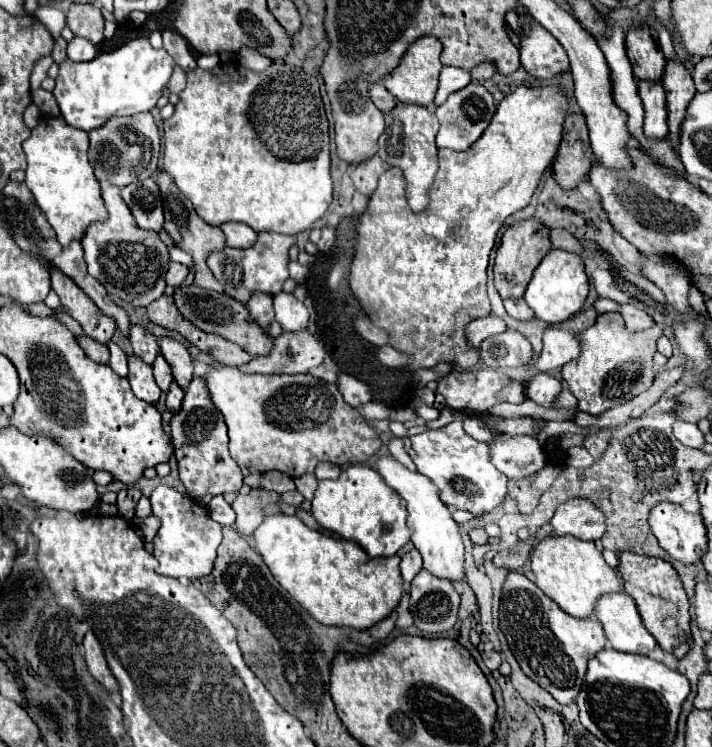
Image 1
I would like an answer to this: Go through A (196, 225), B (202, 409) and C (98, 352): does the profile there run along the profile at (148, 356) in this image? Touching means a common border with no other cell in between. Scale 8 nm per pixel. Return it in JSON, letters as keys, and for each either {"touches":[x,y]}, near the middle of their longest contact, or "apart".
{"A":"apart","B":"apart","C":"apart"}

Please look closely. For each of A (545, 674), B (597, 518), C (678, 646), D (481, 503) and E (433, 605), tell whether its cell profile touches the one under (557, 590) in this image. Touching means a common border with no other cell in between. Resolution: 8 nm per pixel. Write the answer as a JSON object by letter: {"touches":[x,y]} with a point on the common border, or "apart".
{"A":{"touches":[559,605]},"B":{"touches":[573,536]},"C":{"touches":[620,577]},"D":"apart","E":"apart"}

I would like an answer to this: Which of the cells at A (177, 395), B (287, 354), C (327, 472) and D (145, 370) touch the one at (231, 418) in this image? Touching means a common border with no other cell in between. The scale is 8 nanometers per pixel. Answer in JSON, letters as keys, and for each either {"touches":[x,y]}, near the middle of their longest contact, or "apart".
{"A":"apart","B":{"touches":[271,374]},"C":{"touches":[328,462]},"D":"apart"}

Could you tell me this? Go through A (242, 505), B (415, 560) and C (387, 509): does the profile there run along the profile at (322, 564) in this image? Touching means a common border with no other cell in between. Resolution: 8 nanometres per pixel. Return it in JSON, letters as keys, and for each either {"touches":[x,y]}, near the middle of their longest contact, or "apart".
{"A":{"touches":[262,522]},"B":{"touches":[400,570]},"C":{"touches":[362,548]}}

